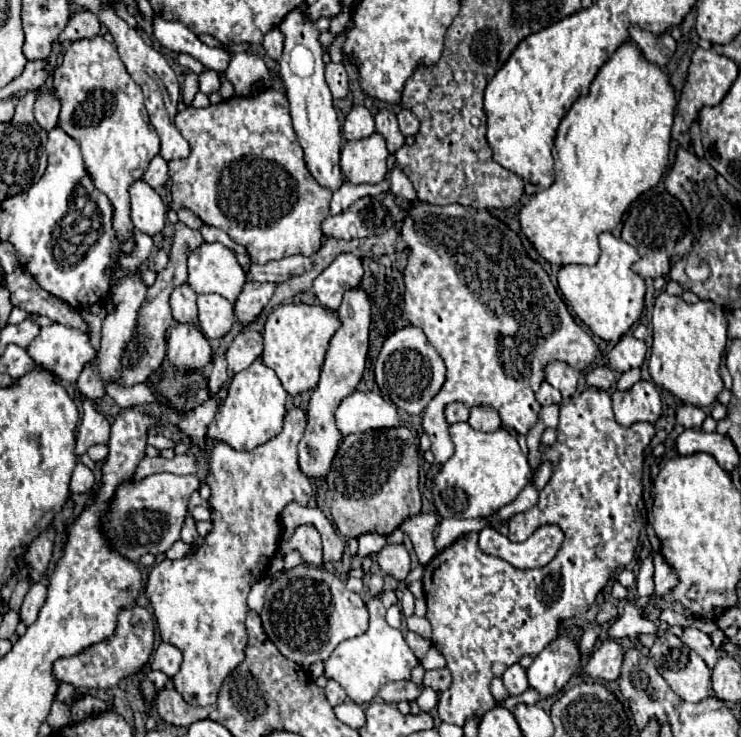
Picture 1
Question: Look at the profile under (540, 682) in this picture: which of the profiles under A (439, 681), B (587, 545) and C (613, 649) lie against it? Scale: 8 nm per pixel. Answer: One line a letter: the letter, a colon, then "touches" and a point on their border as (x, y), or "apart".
A: apart
B: touches (540, 651)
C: touches (578, 662)

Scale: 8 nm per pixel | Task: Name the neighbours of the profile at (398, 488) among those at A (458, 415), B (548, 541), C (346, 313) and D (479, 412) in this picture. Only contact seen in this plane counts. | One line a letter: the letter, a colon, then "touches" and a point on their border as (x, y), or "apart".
A: apart
B: apart
C: touches (334, 456)
D: apart

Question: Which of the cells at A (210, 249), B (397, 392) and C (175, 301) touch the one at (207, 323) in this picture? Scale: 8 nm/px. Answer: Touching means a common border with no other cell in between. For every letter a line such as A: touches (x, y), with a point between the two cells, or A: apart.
A: touches (218, 294)
B: apart
C: touches (197, 309)

